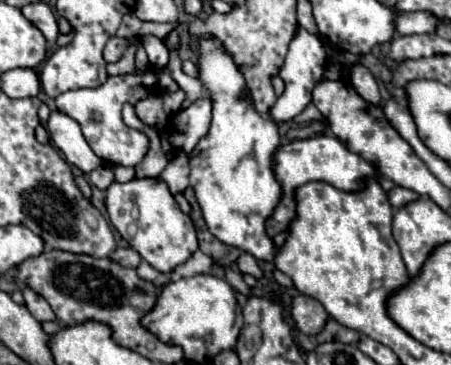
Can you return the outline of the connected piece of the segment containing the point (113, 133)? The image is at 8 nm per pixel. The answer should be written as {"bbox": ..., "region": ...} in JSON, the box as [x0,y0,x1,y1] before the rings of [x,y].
{"bbox":[55,69,159,167],"region":[[[147,69],[143,73],[129,73],[129,75],[117,75],[109,77],[103,85],[93,87],[93,89],[75,89],[75,91],[65,91],[55,99],[55,105],[61,113],[69,115],[81,125],[81,131],[93,149],[93,153],[103,159],[105,163],[117,167],[135,167],[143,155],[147,153],[149,139],[144,133],[127,127],[121,115],[121,107],[125,103],[135,105],[137,101],[145,99],[151,93],[159,91],[159,71]]]}

